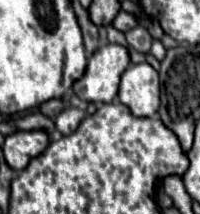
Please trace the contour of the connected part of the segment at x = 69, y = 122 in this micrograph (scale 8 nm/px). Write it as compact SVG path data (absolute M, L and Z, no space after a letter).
M68 107L64 109L58 117L56 117L56 129L62 133L62 135L70 135L72 131L76 131L78 123L82 121L82 111L78 107Z

